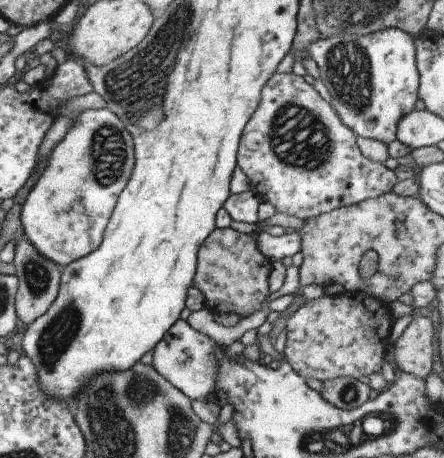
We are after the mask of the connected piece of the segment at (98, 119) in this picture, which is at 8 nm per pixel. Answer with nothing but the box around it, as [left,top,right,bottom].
[20,108,133,268]

